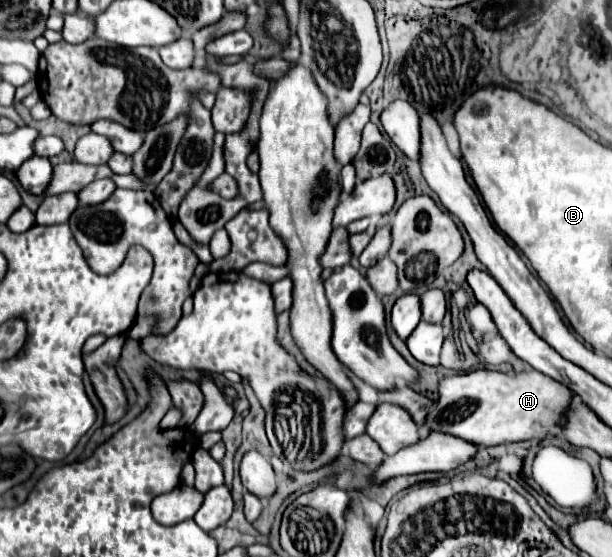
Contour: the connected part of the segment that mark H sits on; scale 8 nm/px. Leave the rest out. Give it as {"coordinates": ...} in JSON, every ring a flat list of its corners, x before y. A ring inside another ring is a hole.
{"coordinates":[[473,370,441,380,439,394,441,400,431,412,435,416,427,416,425,428,429,432,447,432,479,446,513,444,549,436,553,430,565,426,567,410,577,402,577,396,569,388,537,370,517,372,515,378,495,370],[533,424,541,424,541,432,535,432]]}

